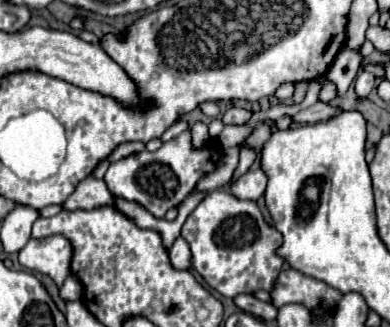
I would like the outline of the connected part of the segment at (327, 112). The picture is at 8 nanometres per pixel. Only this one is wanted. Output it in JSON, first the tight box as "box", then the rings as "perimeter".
{"box":[291,101,341,125],"perimeter":[[[319,101],[319,103],[315,103],[315,105],[303,109],[301,113],[293,115],[291,125],[297,125],[297,123],[319,123],[319,121],[331,119],[331,117],[335,117],[335,115],[339,115],[339,113],[341,113],[341,109],[333,109],[329,103]]]}

